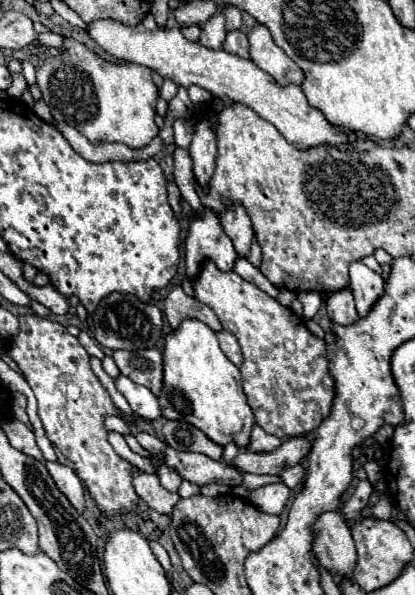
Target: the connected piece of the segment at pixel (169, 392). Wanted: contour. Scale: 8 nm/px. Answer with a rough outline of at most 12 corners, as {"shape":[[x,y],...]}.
{"shape":[[199,319],[165,337],[159,407],[247,447],[239,369]]}

